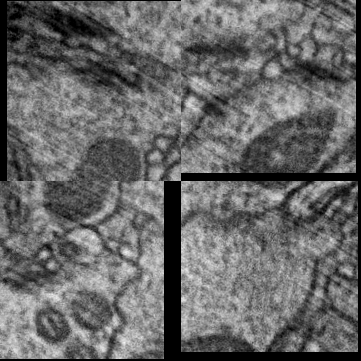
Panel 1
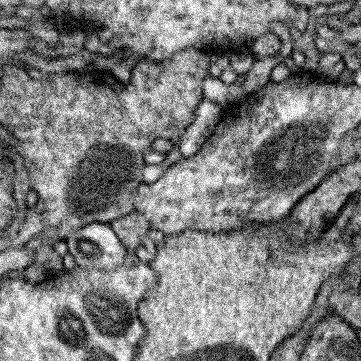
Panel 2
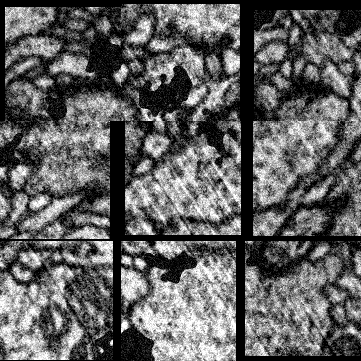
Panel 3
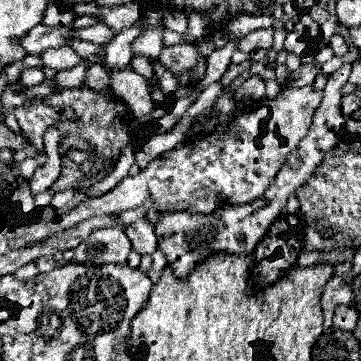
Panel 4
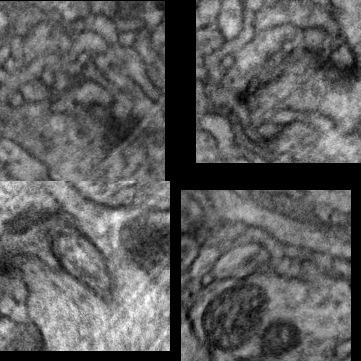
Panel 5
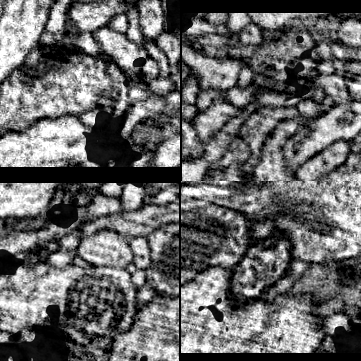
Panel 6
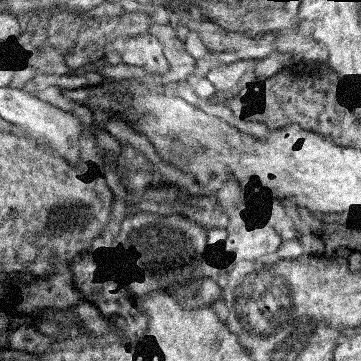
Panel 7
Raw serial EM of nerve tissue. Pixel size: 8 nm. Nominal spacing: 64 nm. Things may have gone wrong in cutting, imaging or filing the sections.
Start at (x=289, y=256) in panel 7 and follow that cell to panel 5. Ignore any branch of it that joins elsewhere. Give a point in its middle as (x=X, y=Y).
(x=289, y=269)

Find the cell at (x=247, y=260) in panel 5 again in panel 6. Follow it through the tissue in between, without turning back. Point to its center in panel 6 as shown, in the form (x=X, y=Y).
(x=106, y=248)

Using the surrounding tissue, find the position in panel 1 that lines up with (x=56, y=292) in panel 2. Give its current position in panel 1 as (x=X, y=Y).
(x=36, y=290)

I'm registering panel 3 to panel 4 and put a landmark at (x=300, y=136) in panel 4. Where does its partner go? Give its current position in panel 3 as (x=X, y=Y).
(x=326, y=134)

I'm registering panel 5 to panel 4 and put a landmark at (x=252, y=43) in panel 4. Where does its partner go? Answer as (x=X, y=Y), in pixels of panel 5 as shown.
(x=93, y=45)

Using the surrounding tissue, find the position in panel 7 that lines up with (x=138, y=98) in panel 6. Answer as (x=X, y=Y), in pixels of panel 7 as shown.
(x=222, y=114)

